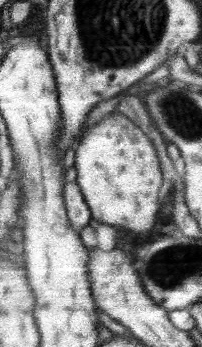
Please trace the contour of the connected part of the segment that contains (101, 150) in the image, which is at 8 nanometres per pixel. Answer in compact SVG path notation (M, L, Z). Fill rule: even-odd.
M114 111L89 127L82 134L79 146L75 151L74 167L77 171L76 184L89 206L93 220L121 228L124 232L147 232L155 224L155 216L159 212L159 186L161 186L161 168L157 160L157 152L152 142L125 115Z

